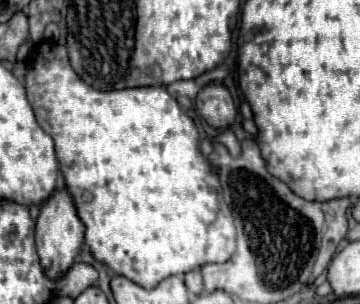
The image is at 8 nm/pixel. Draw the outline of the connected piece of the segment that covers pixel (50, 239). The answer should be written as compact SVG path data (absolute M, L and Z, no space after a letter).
M56 191L42 207L40 207L40 217L36 221L36 249L40 255L40 265L44 273L58 281L66 275L66 271L74 265L74 259L80 253L80 245L84 241L84 225L78 219L76 207L68 191Z

